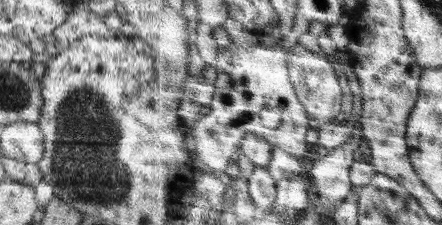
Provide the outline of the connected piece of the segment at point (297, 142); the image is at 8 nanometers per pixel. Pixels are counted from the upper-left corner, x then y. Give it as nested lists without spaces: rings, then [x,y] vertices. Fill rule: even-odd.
[[[302,30],[292,31],[283,46],[270,47],[219,47],[219,61],[216,68],[217,97],[213,101],[211,115],[201,118],[195,126],[197,137],[197,167],[201,171],[211,167],[214,171],[224,171],[233,163],[233,153],[243,143],[249,133],[263,135],[273,145],[279,145],[287,151],[293,151],[306,170],[310,171],[311,163],[307,159],[309,117],[305,105],[297,95],[295,83],[290,73],[288,56],[290,50],[300,44]],[[219,81],[219,83],[217,83]]]

